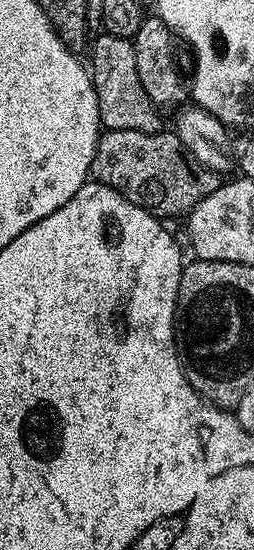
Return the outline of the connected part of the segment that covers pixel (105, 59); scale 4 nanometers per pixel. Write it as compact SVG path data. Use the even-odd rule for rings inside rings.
M104 32L96 41L94 40L91 41L93 44L90 75L94 90L98 94L101 125L109 132L138 130L146 134L154 134L161 131L162 112L154 102L150 102L150 94L146 94L146 89L142 87L142 81L138 78L138 66L134 59L131 39Z

